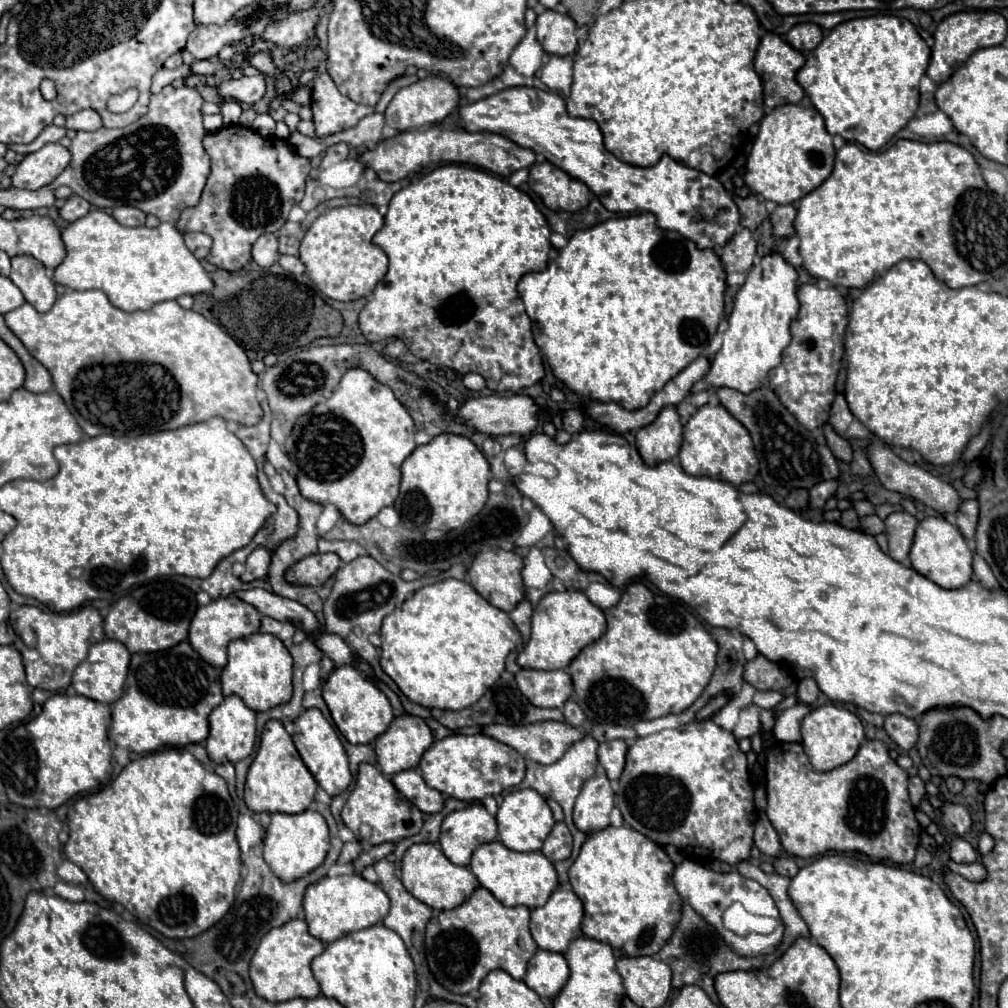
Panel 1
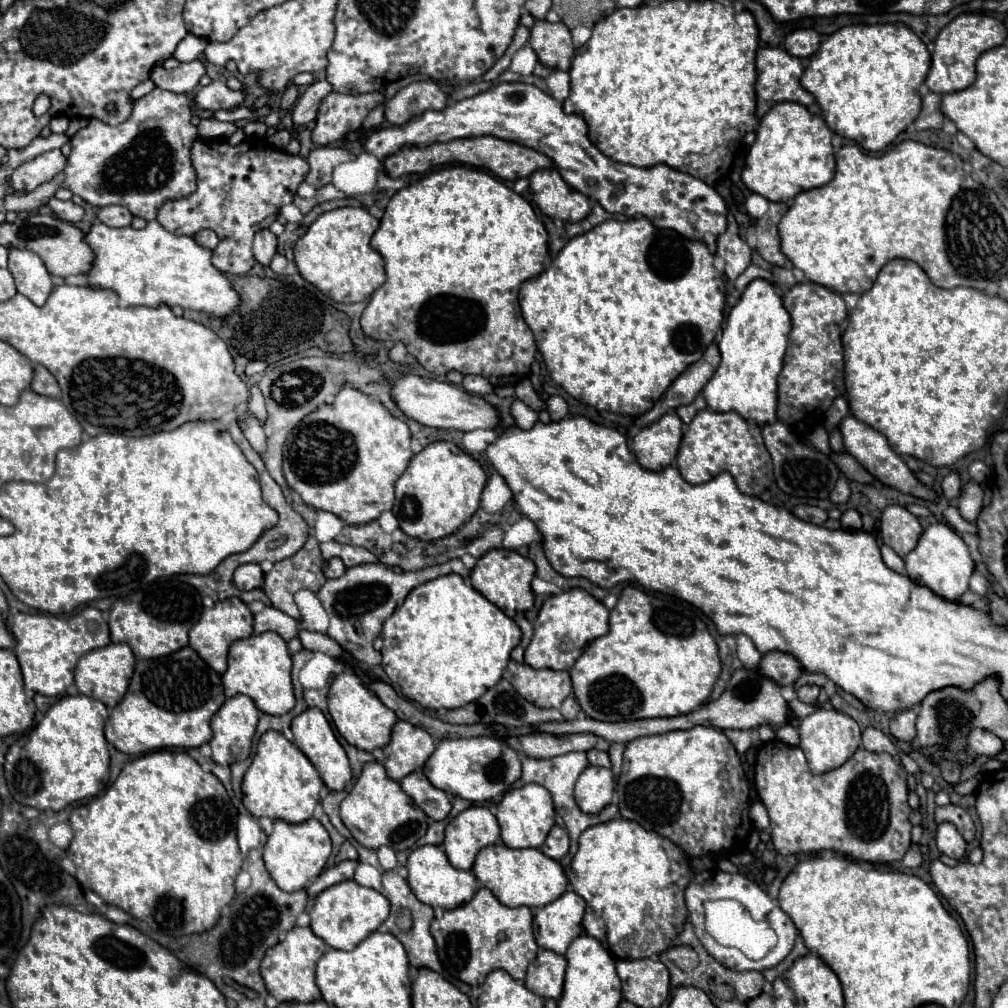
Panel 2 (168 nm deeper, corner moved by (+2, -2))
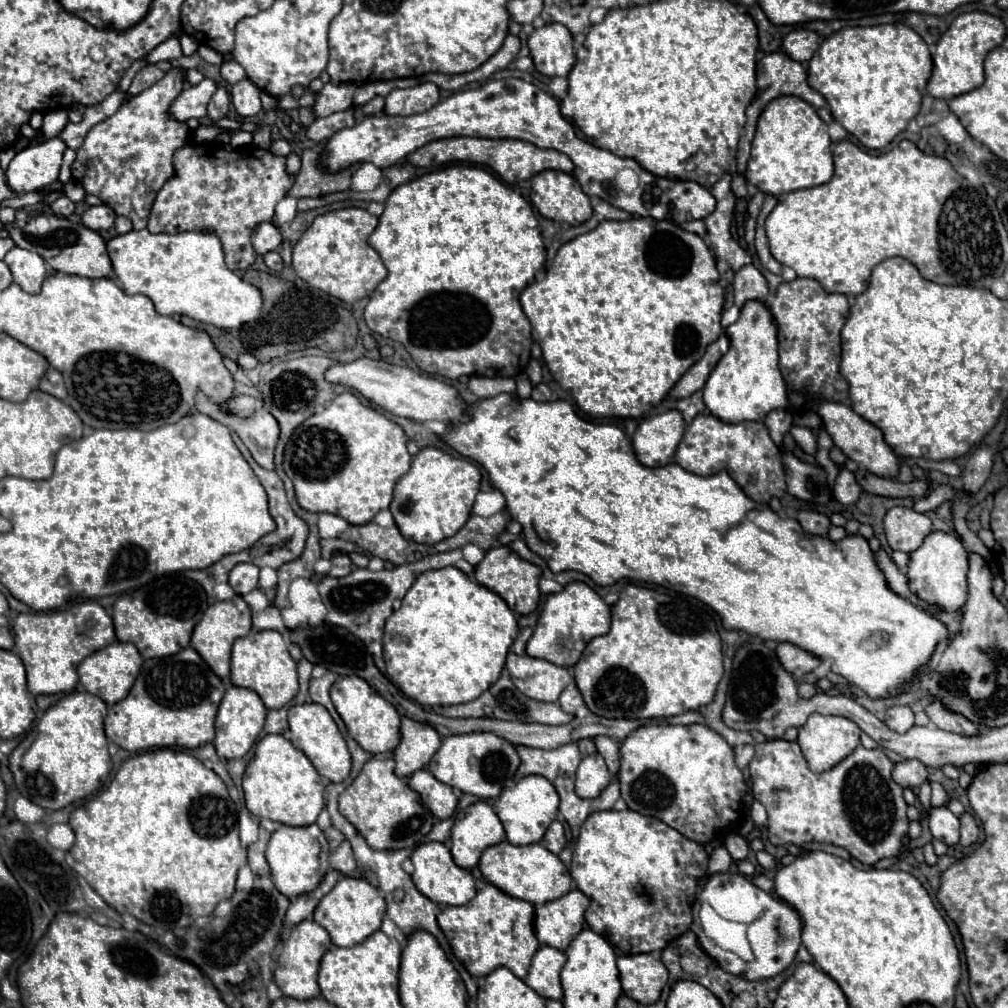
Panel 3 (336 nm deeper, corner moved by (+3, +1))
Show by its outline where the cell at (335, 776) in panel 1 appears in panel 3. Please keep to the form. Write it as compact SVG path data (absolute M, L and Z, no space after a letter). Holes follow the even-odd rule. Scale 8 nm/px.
M305 703L305 705L289 707L289 729L291 729L291 743L309 757L309 761L313 763L313 767L317 769L317 773L321 777L325 777L327 781L333 781L333 783L341 783L349 777L349 771L351 771L349 749L345 745L343 735L337 729L333 717L329 715L329 711L323 705Z

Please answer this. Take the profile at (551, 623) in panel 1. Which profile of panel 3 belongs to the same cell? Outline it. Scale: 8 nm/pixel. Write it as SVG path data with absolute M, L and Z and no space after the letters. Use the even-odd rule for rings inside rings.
M575 581L561 593L547 597L535 631L527 643L527 655L551 661L561 667L573 667L593 637L605 635L611 627L611 607L585 583Z

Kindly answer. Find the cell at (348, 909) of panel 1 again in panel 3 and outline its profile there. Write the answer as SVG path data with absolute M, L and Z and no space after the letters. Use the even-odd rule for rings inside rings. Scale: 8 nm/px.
M343 875L335 883L335 887L319 901L315 909L315 921L323 929L327 929L331 941L337 947L351 947L351 945L363 943L371 933L375 933L381 927L385 911L387 911L387 905L379 889L369 885L365 879Z

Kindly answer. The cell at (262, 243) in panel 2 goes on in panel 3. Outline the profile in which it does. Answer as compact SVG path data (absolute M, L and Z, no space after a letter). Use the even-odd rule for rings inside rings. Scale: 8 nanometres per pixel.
M261 223L251 233L251 243L257 251L257 255L265 255L281 245L281 233L273 223Z

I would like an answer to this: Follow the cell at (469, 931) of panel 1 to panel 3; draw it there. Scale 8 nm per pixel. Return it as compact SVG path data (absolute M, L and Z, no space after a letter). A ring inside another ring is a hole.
M485 885L473 901L459 907L445 907L437 915L453 955L465 965L471 977L485 977L497 967L511 969L519 979L529 971L531 957L539 949L533 933L533 905L501 893L495 885Z

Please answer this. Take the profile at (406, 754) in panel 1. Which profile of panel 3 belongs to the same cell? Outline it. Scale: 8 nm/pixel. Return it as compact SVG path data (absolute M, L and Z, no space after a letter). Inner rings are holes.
M403 717L401 741L393 751L397 777L409 777L417 769L427 767L439 745L441 745L441 737L433 727Z

